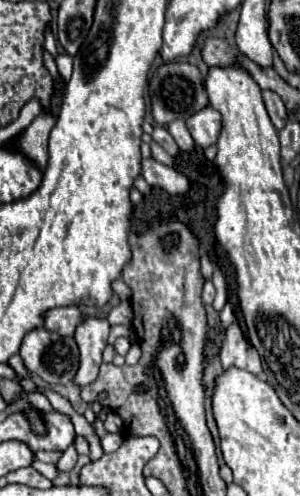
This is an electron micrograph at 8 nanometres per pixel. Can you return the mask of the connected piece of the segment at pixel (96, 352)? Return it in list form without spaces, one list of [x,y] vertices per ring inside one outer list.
[[[84,316],[84,320],[76,326],[74,338],[80,348],[80,368],[74,382],[78,386],[86,386],[96,380],[108,334],[110,334],[110,324],[104,318]]]

